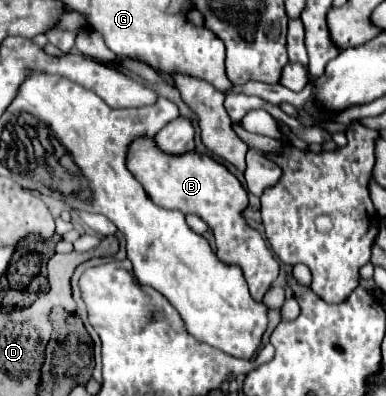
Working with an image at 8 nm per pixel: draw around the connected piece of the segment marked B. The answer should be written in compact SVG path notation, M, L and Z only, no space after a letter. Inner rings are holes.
M137 137L129 145L127 167L129 171L133 171L135 179L145 187L145 191L157 205L167 209L179 209L185 215L195 213L205 219L205 223L215 233L217 257L223 263L239 265L249 285L251 297L255 301L263 299L263 295L279 275L279 261L267 247L263 237L255 229L251 229L241 217L241 211L247 207L247 191L223 163L199 151L187 151L181 155L163 153L153 139Z

